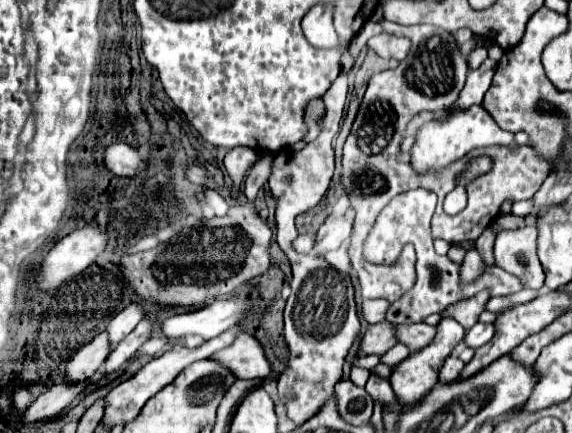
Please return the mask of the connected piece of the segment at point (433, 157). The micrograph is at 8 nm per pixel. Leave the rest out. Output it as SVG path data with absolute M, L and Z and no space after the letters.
M472 105L468 109L452 111L444 121L430 119L430 121L422 123L416 131L416 143L412 147L412 161L410 163L416 169L416 173L424 175L428 171L438 171L438 169L448 167L450 163L462 159L472 149L492 147L492 145L510 147L510 149L518 147L518 143L514 141L514 135L500 129L496 125L496 121L492 119L492 115L482 105Z

